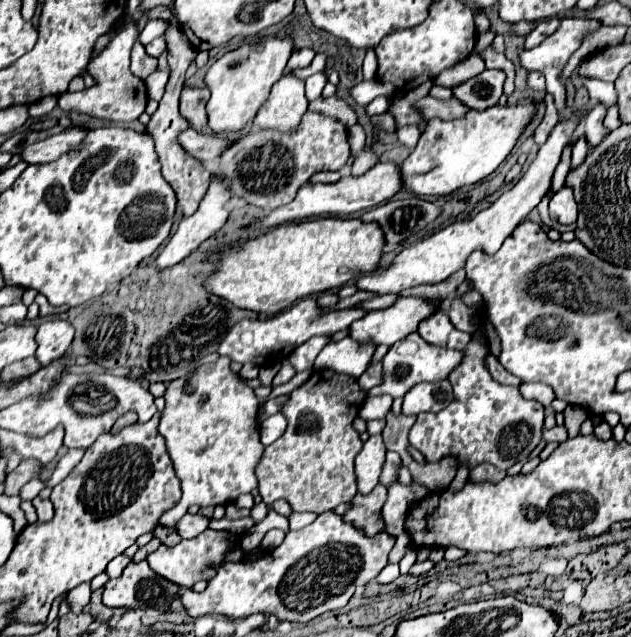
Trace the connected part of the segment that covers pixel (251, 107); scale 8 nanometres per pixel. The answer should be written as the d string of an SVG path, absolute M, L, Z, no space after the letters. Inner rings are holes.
M269 38L255 44L243 44L237 50L223 54L205 74L205 86L211 92L207 102L209 128L215 134L239 132L247 128L259 108L269 98L271 86L285 74L293 42L289 38Z

